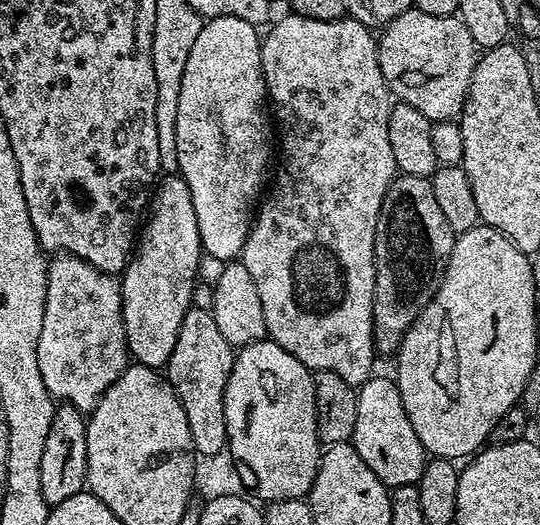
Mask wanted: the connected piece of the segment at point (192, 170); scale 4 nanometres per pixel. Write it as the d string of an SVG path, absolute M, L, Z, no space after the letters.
M218 16L205 21L202 32L198 32L198 40L194 40L194 48L190 48L190 57L186 60L186 68L182 72L182 92L178 92L178 124L176 139L178 140L178 173L186 180L190 188L190 200L194 200L194 216L198 220L198 236L200 249L205 255L223 260L236 260L244 253L244 245L248 234L252 231L254 215L261 201L260 189L264 186L264 177L269 177L270 167L274 162L274 122L266 105L268 90L264 87L262 72L262 56L260 55L261 35L257 27L251 26L246 20L238 20L238 16Z

